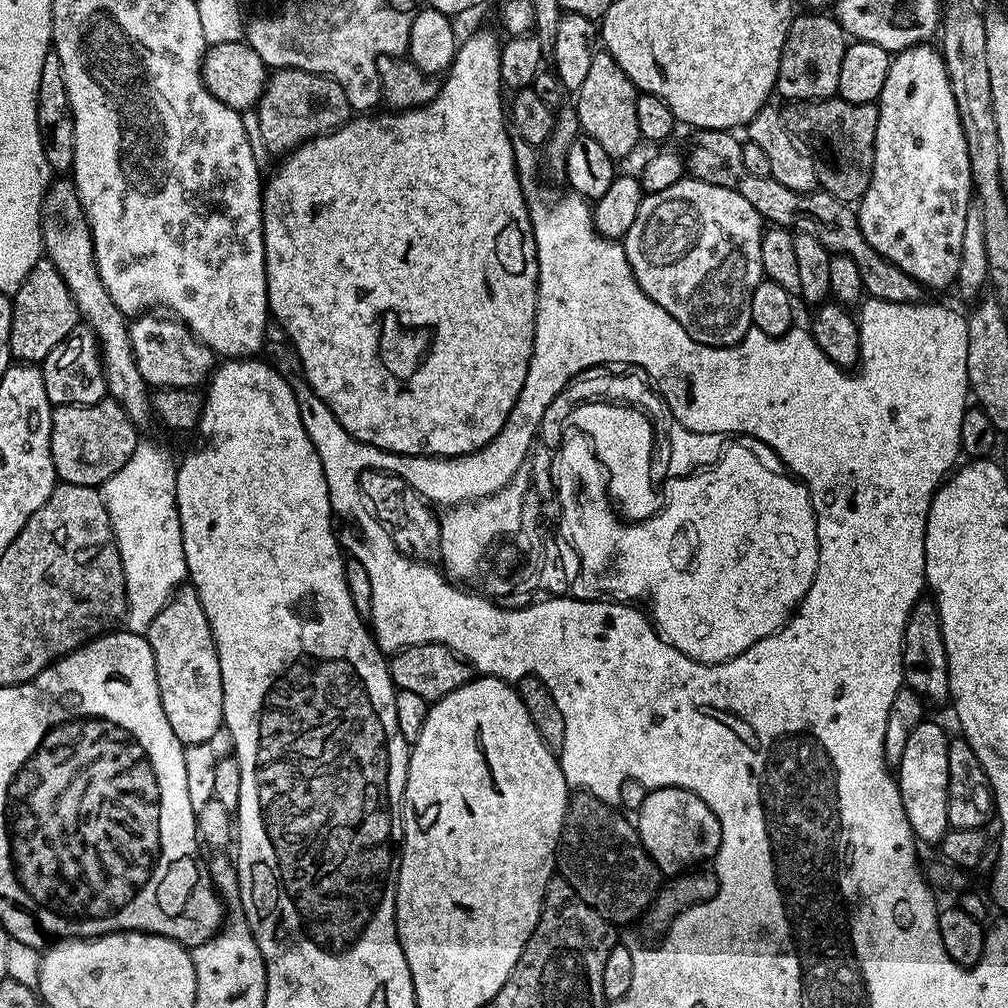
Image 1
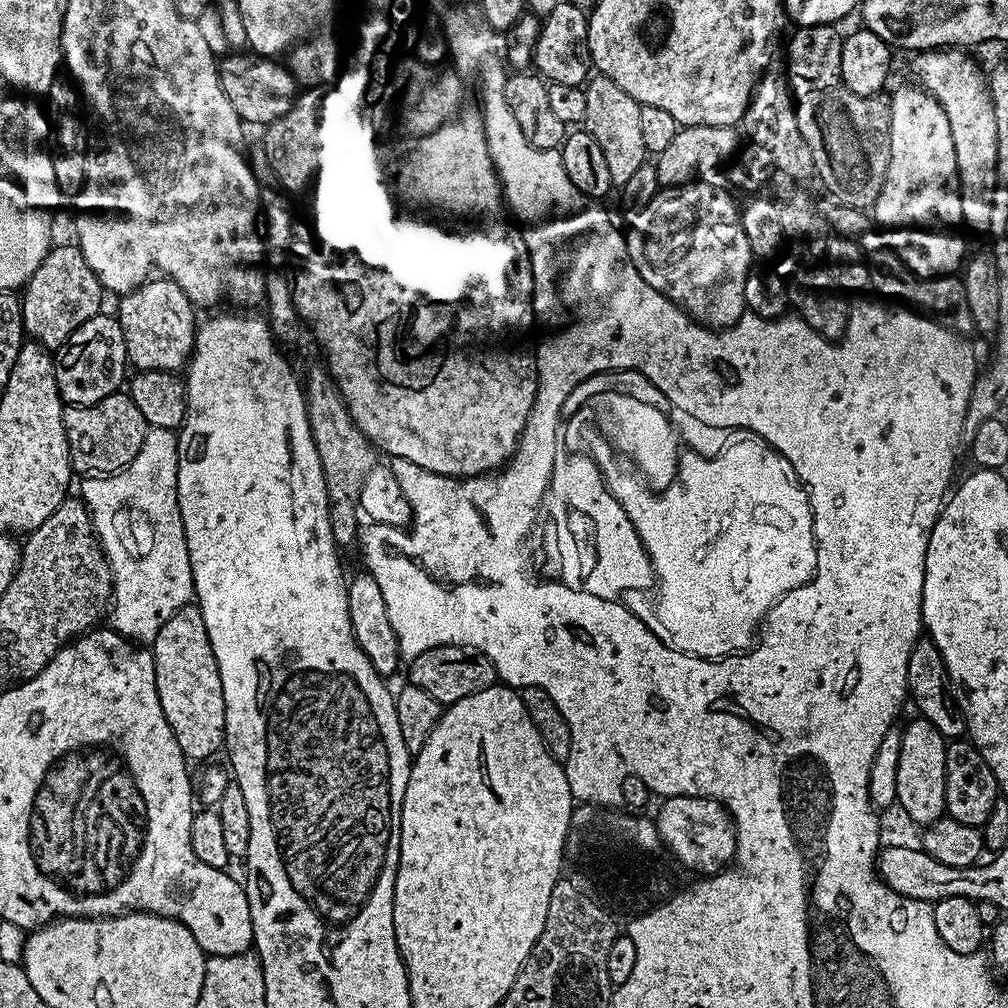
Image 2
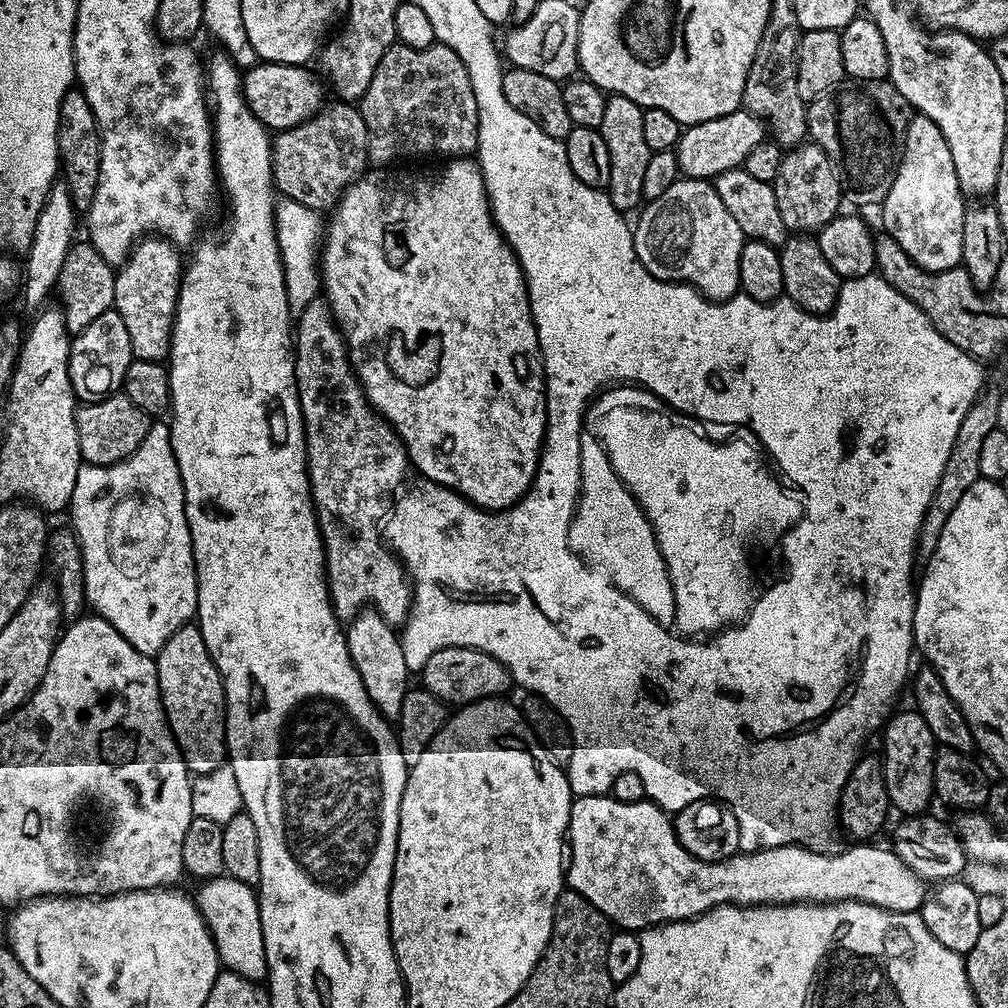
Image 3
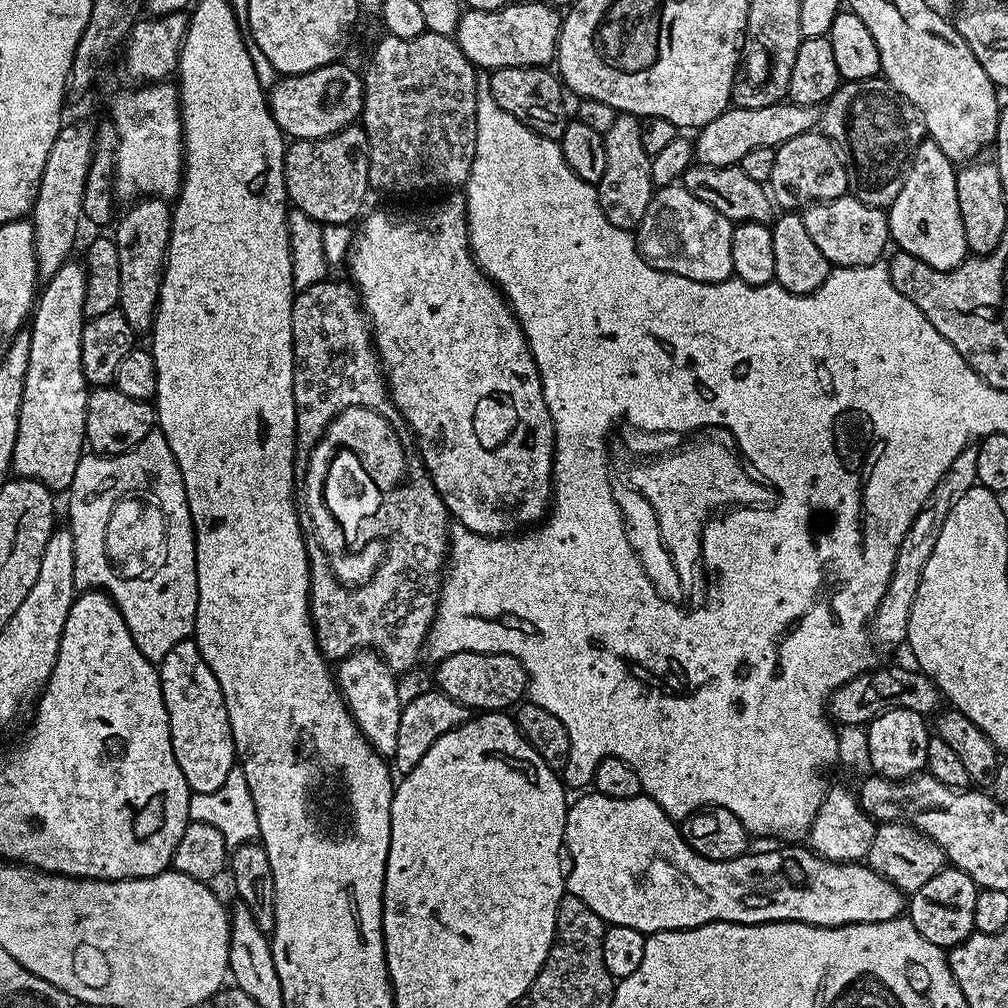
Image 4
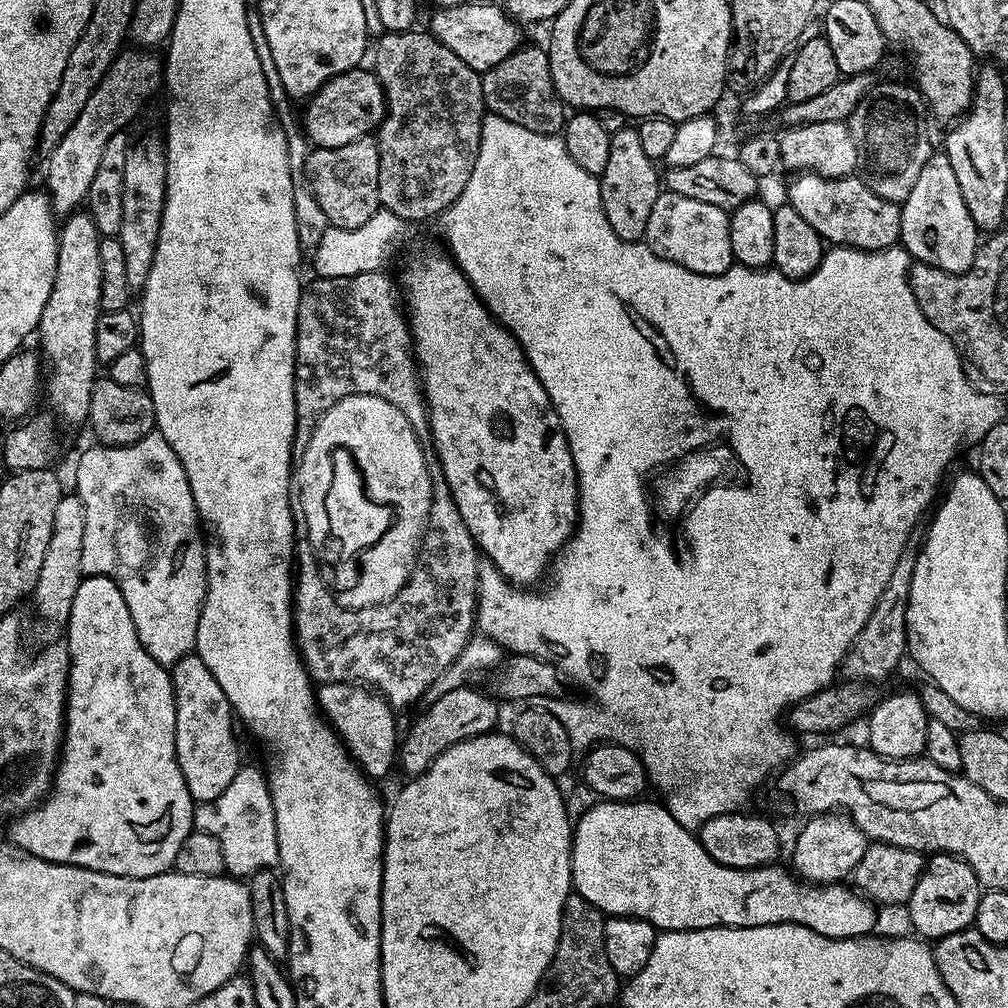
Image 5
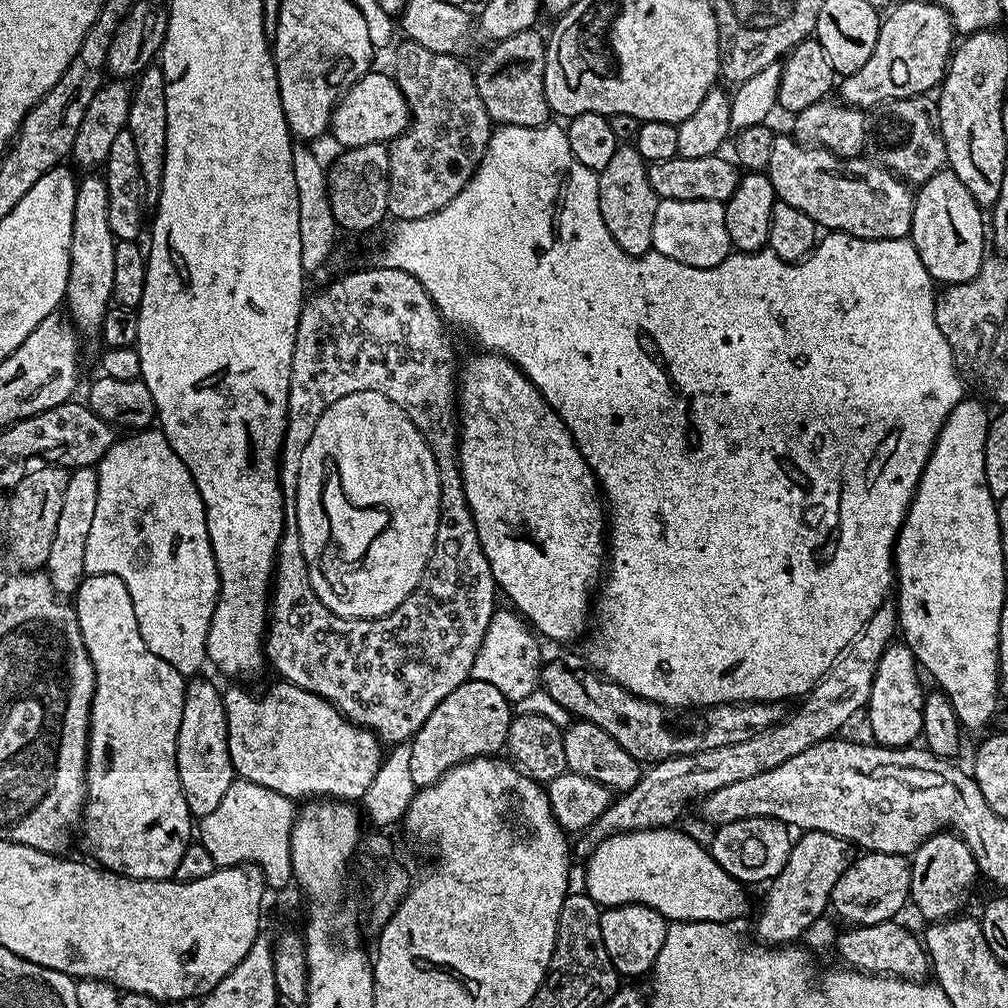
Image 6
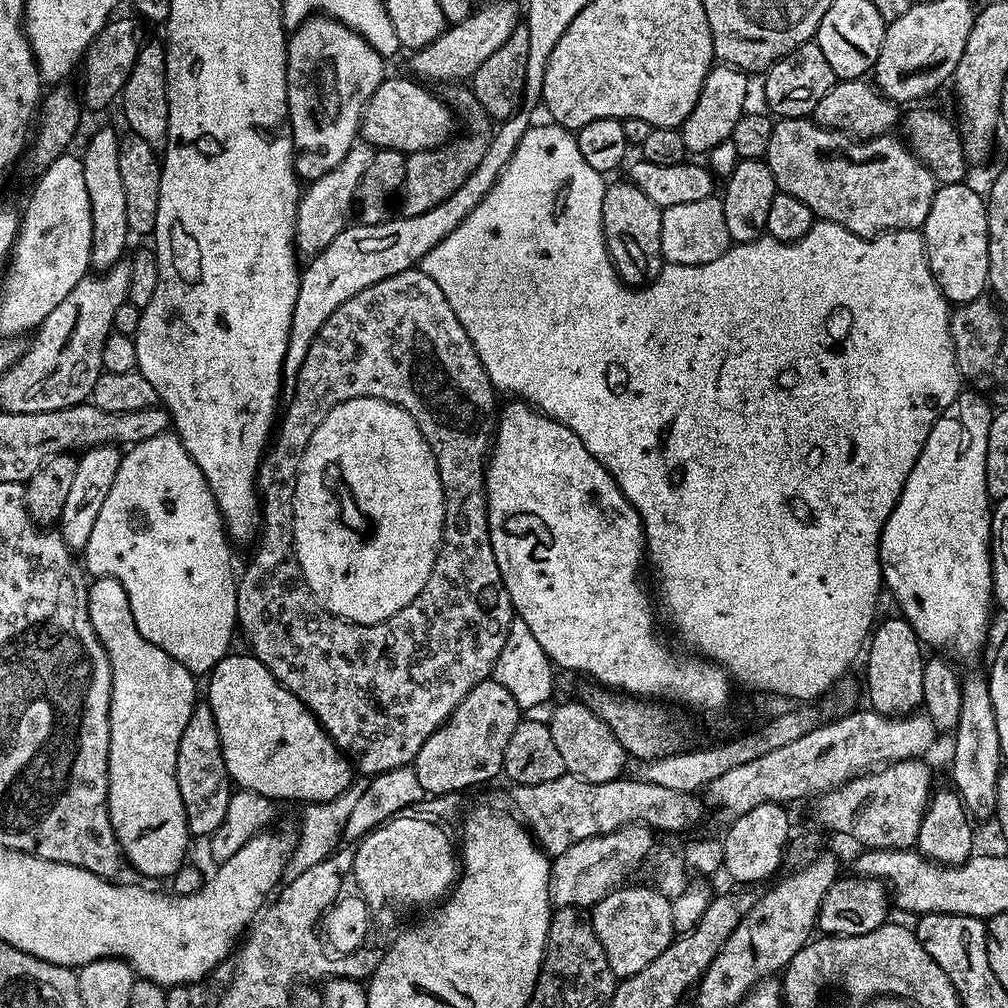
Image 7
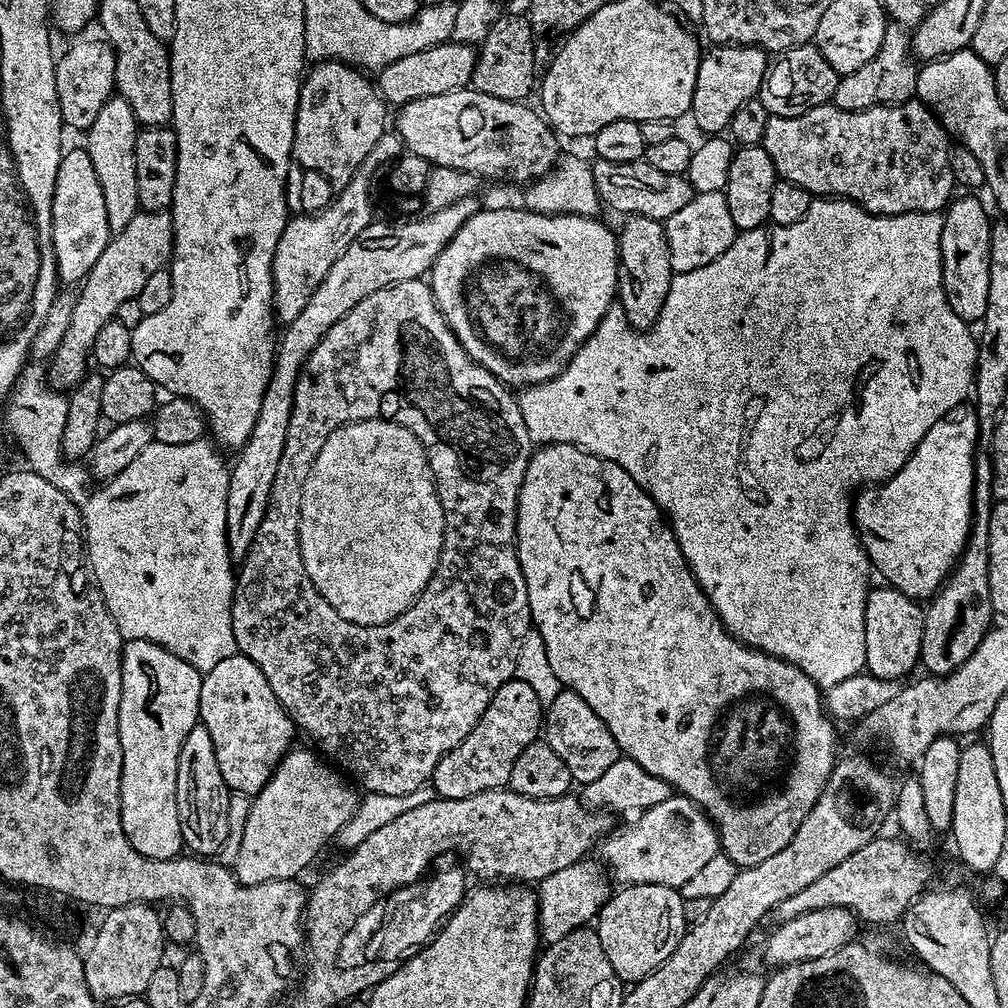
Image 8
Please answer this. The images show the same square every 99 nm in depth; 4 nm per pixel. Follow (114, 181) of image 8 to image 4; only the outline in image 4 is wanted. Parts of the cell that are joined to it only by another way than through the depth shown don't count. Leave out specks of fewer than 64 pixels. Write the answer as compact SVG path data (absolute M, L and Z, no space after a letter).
M70 258L39 289L38 299L30 317L30 366L26 366L26 386L22 390L22 410L18 418L18 442L14 442L11 471L17 477L37 480L53 490L72 486L74 470L86 452L84 427L90 385L82 370L82 330L86 323L86 282L88 274L79 259Z

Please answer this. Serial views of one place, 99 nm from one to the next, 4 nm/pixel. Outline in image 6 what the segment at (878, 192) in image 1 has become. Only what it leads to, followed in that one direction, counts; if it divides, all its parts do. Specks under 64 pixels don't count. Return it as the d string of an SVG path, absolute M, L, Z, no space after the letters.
M942 170L934 174L934 178L919 185L914 195L916 201L910 239L912 245L918 250L918 258L922 258L922 266L926 266L933 281L940 286L962 284L973 280L986 259L986 251L984 252L986 216L980 205L974 202L970 190L966 190L966 186L962 186L962 182L958 182L958 178L950 170Z

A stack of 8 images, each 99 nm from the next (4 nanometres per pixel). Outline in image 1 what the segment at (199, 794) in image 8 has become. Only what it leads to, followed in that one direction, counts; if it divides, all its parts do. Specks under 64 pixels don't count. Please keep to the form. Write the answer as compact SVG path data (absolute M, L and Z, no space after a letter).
M181 586L162 606L158 618L148 627L146 639L154 654L154 666L158 674L158 690L162 698L162 710L170 721L170 730L178 734L181 744L207 744L218 734L224 722L224 691L222 690L222 670L216 643L206 618L206 610L198 598L195 588Z

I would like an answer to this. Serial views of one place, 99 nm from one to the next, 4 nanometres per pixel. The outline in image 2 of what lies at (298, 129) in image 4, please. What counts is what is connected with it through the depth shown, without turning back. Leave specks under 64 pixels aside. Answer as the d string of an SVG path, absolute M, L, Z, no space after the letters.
M259 54L247 55L228 56L219 61L218 73L222 90L226 92L226 98L230 98L230 106L234 106L241 120L266 126L271 120L288 111L297 93L298 84L287 67L280 65L279 68L275 59Z

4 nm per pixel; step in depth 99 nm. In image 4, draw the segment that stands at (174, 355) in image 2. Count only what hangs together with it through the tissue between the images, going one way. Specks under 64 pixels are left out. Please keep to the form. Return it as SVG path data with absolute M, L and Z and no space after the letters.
M140 198L115 225L116 249L122 274L118 311L130 322L133 333L147 333L156 320L156 304L160 300L160 283L168 255L168 238L172 230L172 208L164 198Z

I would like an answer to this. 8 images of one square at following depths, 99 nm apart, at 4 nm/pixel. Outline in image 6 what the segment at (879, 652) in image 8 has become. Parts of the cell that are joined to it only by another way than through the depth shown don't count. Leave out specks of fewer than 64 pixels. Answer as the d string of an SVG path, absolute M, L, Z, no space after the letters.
M893 642L882 654L878 662L878 670L874 674L874 686L870 690L868 699L868 719L866 727L872 731L871 739L885 748L906 748L915 745L921 739L922 730L922 706L926 688L920 685L921 669L916 663L916 655L909 650L903 642Z

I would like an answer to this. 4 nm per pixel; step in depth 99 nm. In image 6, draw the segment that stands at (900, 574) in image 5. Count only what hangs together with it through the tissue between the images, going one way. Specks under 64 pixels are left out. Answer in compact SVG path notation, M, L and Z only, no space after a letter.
M886 602L874 610L870 622L866 622L850 646L842 650L834 666L830 666L812 691L803 697L801 704L804 705L797 712L795 709L784 723L762 730L762 734L750 738L750 742L734 742L734 746L720 746L718 750L704 750L689 756L671 756L669 760L651 765L634 787L619 795L596 823L577 839L581 839L577 844L575 841L575 855L577 852L581 858L587 857L597 844L618 832L675 825L688 800L699 801L722 786L730 786L730 782L742 782L742 778L774 770L782 766L782 762L794 758L794 754L802 754L802 750L810 750L810 746L837 735L840 728L853 721L853 713L868 707L878 662L897 636L898 608L895 603Z

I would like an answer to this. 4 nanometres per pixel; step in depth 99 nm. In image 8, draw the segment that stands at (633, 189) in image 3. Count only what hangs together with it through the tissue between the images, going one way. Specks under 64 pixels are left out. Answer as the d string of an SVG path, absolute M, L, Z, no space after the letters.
M629 215L628 220L621 228L618 228L618 267L616 270L616 296L618 307L624 312L624 316L633 328L647 330L651 328L664 303L666 294L670 290L670 282L674 275L670 266L670 250L666 242L664 225L654 218Z

